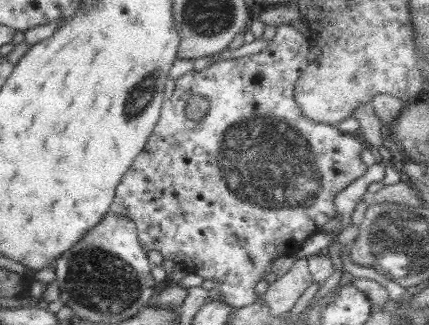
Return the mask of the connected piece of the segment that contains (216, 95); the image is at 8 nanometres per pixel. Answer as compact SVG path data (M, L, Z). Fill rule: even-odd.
M283 24L275 28L275 33L266 47L254 54L247 54L244 57L228 60L217 60L208 67L199 71L189 71L174 79L174 89L169 99L164 101L161 107L160 122L153 127L151 135L145 142L145 152L139 152L129 172L121 180L116 191L116 198L112 203L111 211L119 215L128 216L133 223L136 223L136 231L140 235L140 241L145 245L146 251L157 251L162 259L170 259L174 264L182 263L183 269L188 273L195 273L202 279L211 279L215 289L219 290L222 301L231 308L238 308L258 301L253 287L262 273L269 273L271 262L276 257L291 256L301 248L301 243L311 235L322 230L323 224L332 220L336 213L333 200L335 194L344 187L351 184L357 177L365 174L365 165L361 162L360 153L364 148L353 135L343 134L335 131L332 125L316 123L303 117L297 103L293 100L295 82L300 73L308 64L307 54L310 53L308 40L303 38L297 30L289 24ZM199 95L209 101L207 115L201 121L191 121L185 117L183 110L191 96Z

